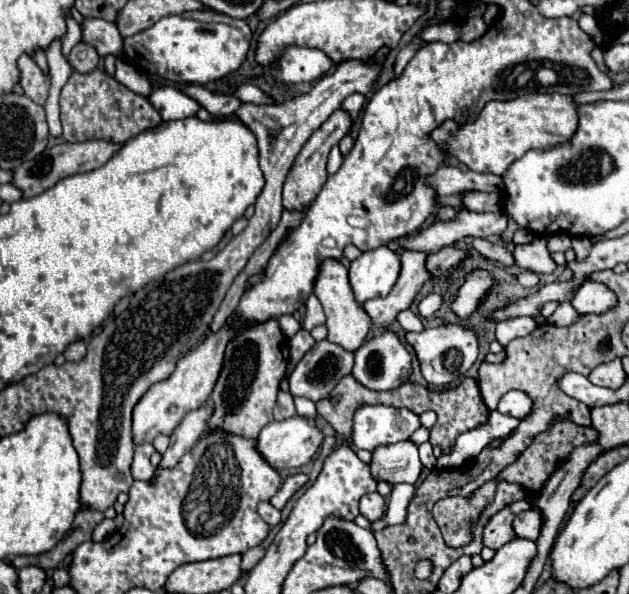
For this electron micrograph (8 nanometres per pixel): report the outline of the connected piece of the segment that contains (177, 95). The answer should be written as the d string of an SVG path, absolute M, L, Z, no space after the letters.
M174 86L154 88L152 94L148 96L148 100L160 112L164 122L180 120L184 116L194 116L196 110L200 108L200 104L196 100L192 100L190 96L184 96L184 92L180 92Z

